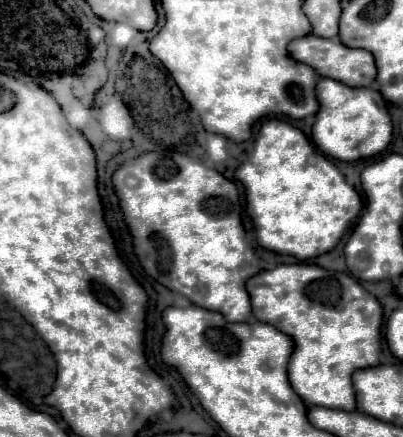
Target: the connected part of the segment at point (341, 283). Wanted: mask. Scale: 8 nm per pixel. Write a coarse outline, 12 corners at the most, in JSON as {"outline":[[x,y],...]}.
{"outline":[[315,264],[247,278],[251,314],[291,336],[295,394],[355,410],[381,306]]}

